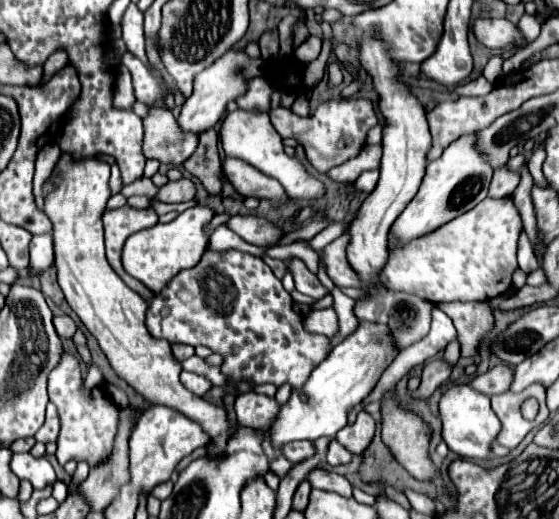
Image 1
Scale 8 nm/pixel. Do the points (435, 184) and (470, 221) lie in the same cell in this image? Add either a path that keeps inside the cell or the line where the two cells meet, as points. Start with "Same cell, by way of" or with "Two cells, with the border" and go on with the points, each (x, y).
Two cells, with the border (400, 246), (439, 229), (439, 226), (443, 226), (443, 224), (450, 222), (453, 218), (458, 218), (461, 214), (472, 210), (479, 202), (488, 197)

